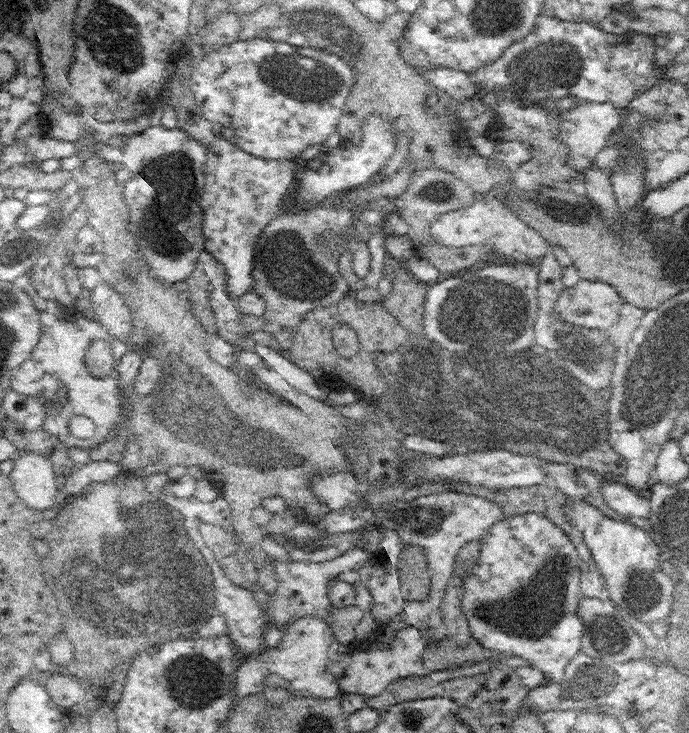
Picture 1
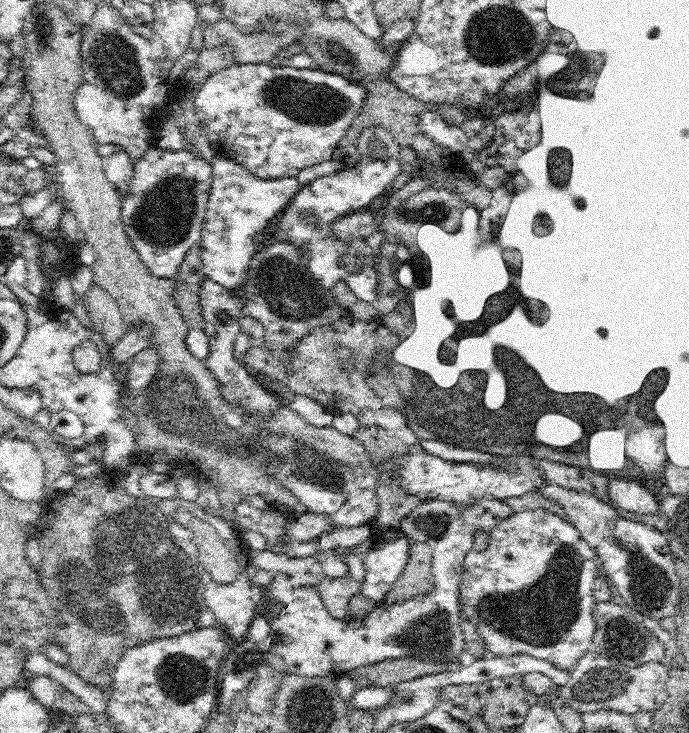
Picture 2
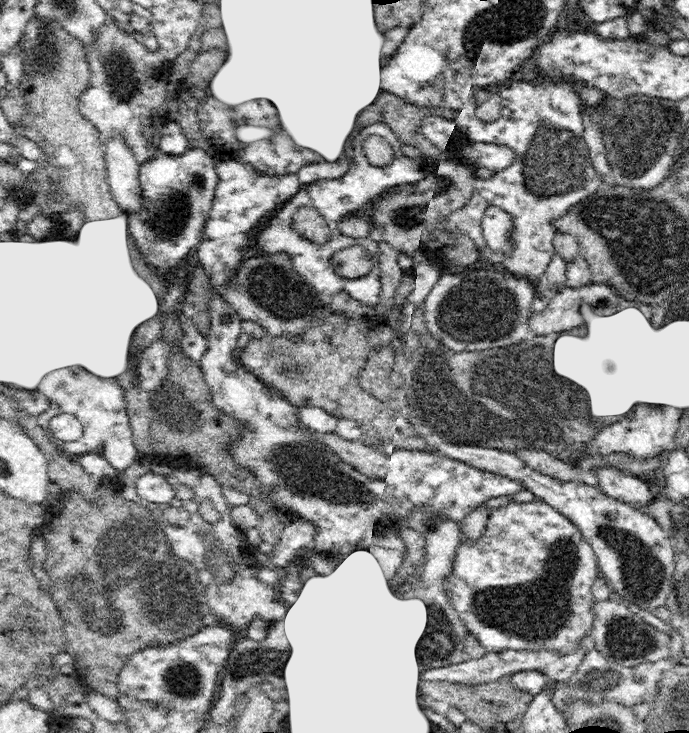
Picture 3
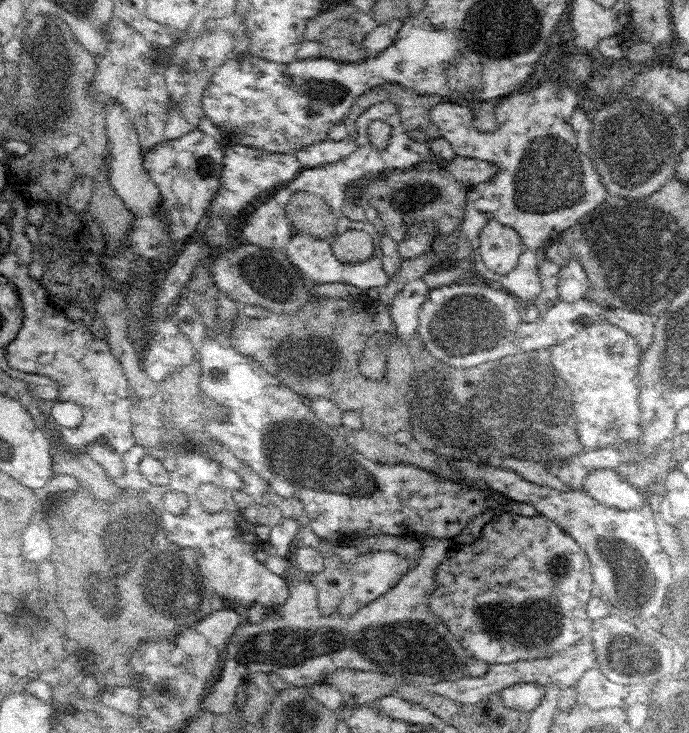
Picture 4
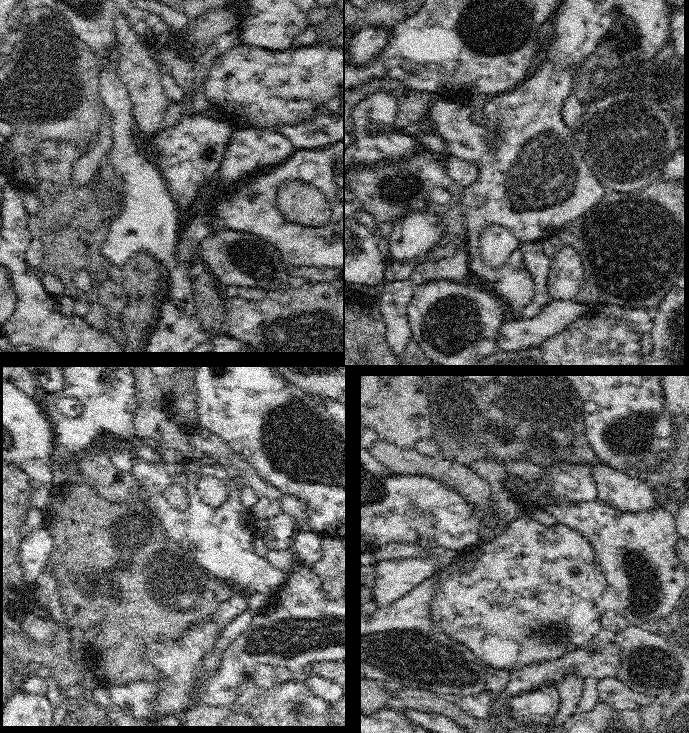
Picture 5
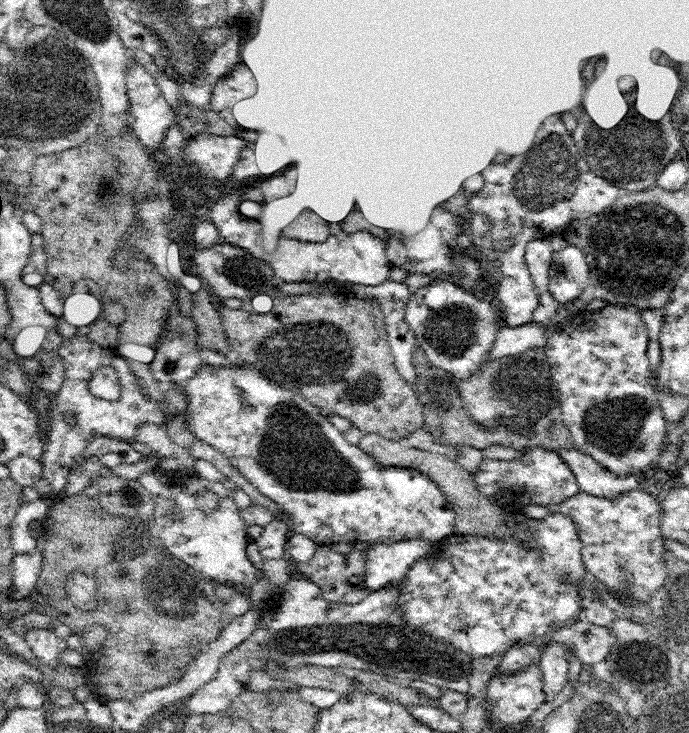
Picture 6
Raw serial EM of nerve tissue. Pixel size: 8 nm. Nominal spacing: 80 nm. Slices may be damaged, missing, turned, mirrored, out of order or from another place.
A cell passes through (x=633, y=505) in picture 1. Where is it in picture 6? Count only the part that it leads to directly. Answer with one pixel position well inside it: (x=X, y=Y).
(x=592, y=479)

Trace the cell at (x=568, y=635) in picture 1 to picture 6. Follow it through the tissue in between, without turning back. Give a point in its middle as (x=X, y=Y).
(x=482, y=595)

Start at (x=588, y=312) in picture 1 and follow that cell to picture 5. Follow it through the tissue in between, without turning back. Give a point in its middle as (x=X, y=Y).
(x=516, y=335)

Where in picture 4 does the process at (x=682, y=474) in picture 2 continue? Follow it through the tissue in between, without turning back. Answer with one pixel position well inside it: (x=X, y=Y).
(x=682, y=503)

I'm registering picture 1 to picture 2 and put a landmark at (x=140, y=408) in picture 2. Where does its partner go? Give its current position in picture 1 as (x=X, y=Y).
(x=152, y=411)

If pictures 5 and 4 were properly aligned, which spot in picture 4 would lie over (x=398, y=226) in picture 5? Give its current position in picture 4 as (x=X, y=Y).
(x=403, y=228)

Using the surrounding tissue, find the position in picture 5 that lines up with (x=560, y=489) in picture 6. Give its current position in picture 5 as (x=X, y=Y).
(x=576, y=498)

